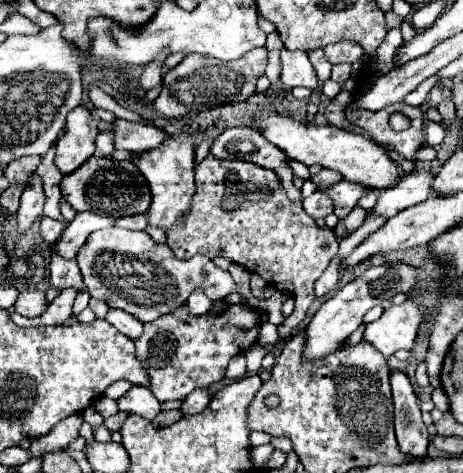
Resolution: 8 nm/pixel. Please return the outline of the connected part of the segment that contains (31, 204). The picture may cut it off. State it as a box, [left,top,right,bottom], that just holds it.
[17,174,45,236]

